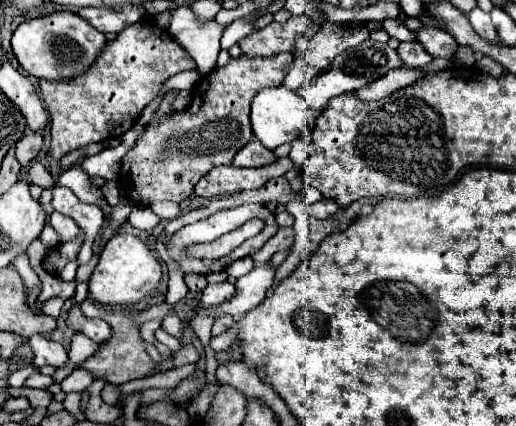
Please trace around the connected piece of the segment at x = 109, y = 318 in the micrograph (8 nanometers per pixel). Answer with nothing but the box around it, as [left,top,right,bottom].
[81,299,200,385]

